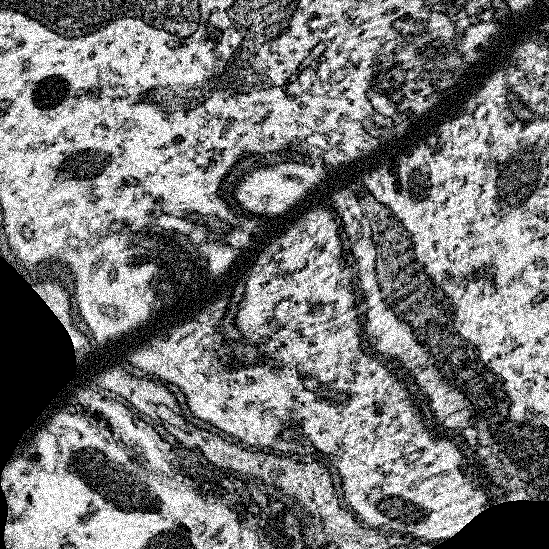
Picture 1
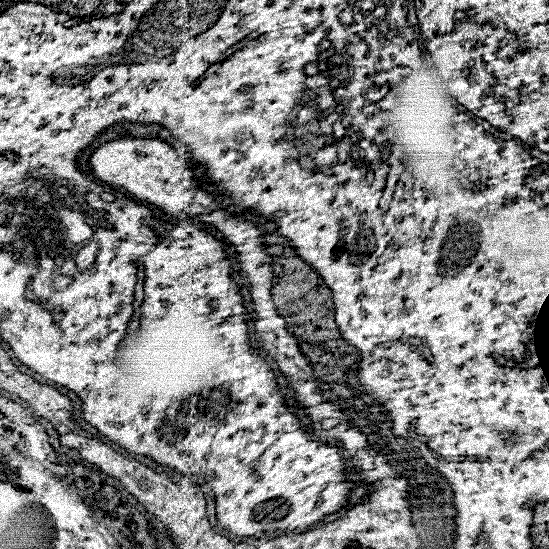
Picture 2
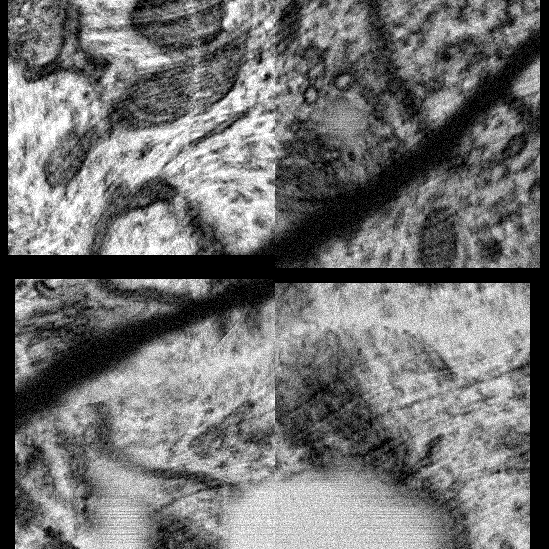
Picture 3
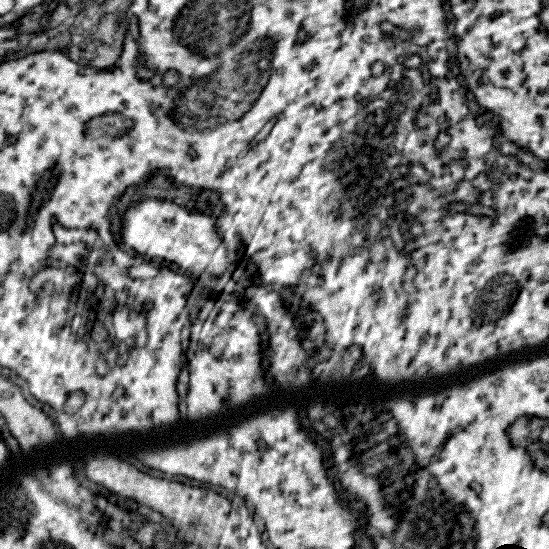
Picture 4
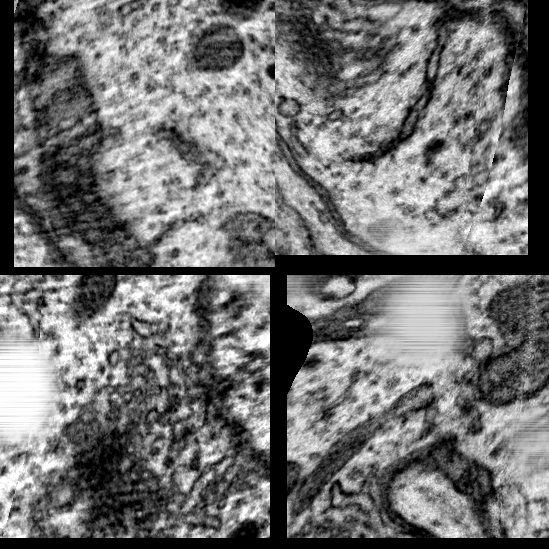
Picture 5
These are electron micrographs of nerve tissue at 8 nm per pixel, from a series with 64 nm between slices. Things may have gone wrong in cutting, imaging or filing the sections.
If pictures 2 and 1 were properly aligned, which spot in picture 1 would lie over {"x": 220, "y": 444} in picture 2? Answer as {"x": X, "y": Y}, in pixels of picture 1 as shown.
{"x": 337, "y": 438}

